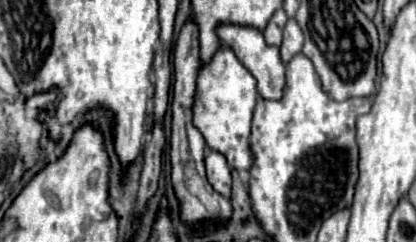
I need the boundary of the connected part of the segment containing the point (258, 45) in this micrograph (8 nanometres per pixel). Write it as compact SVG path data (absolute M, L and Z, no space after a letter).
M220 25L218 27L218 37L224 45L228 45L234 55L246 65L246 69L256 77L258 81L258 93L264 99L282 99L284 95L284 85L286 85L286 77L284 77L284 63L280 59L280 49L278 47L270 47L266 45L264 37L260 31L252 29L252 27L242 27L242 25Z

